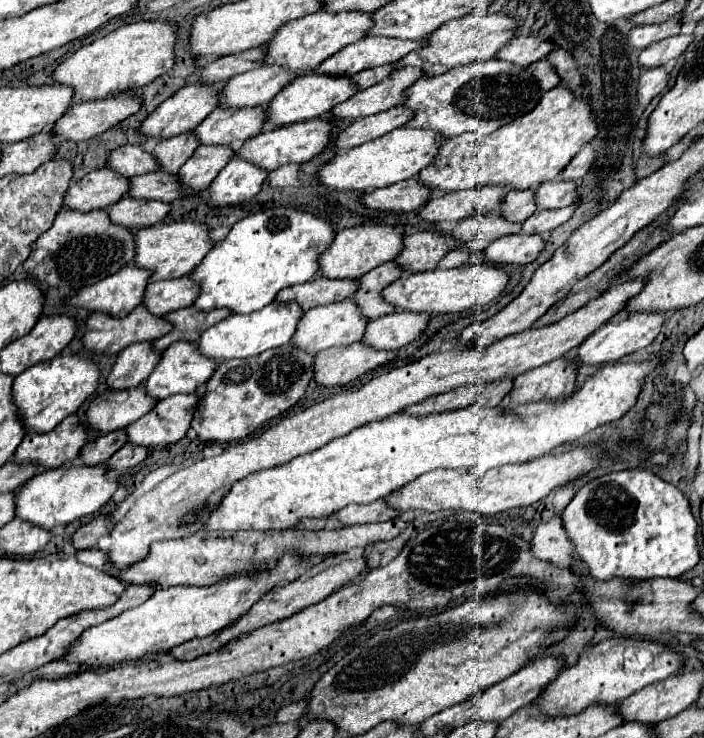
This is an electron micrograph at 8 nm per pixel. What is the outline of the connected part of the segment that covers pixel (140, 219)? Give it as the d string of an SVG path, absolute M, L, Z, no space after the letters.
M122 198L110 208L110 218L114 224L126 226L130 230L154 226L162 222L170 212L170 204L160 200L136 200L136 198Z

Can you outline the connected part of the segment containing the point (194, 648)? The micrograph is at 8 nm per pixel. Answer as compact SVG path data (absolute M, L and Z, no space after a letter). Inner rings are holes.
M356 558L356 560L344 560L336 566L330 566L328 570L322 570L320 574L314 574L310 578L300 578L300 580L294 580L286 586L278 586L274 590L270 590L268 594L264 594L254 606L252 610L240 618L240 622L216 632L216 636L206 636L206 638L196 638L196 640L188 640L184 642L182 646L176 646L172 650L168 650L168 654L174 658L174 660L192 660L192 658L198 658L202 654L208 654L208 652L216 652L218 648L222 648L224 644L240 638L240 636L246 636L250 634L252 630L256 628L262 628L266 624L272 624L272 622L278 622L278 620L284 620L288 616L292 616L294 612L300 612L304 610L306 606L312 606L312 604L318 604L322 602L326 596L330 596L334 590L350 584L356 576L360 576L362 572L366 570L366 560L364 558Z

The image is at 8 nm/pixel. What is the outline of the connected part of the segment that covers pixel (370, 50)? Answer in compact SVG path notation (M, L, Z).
M366 36L356 44L350 44L336 52L332 58L324 60L316 72L330 74L330 76L352 76L362 72L358 64L370 64L368 68L394 64L404 58L408 52L424 48L426 40L400 40L400 38L386 38L386 36Z

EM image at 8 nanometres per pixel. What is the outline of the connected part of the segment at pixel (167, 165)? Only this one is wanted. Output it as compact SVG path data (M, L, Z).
M184 132L184 134L172 136L172 140L162 140L154 148L154 152L156 152L156 158L160 160L160 168L164 172L176 174L198 146L200 142L196 140L196 136L192 132Z

